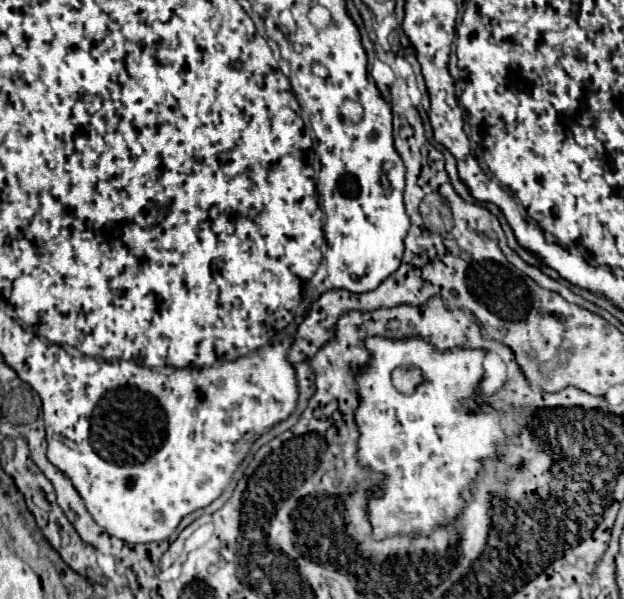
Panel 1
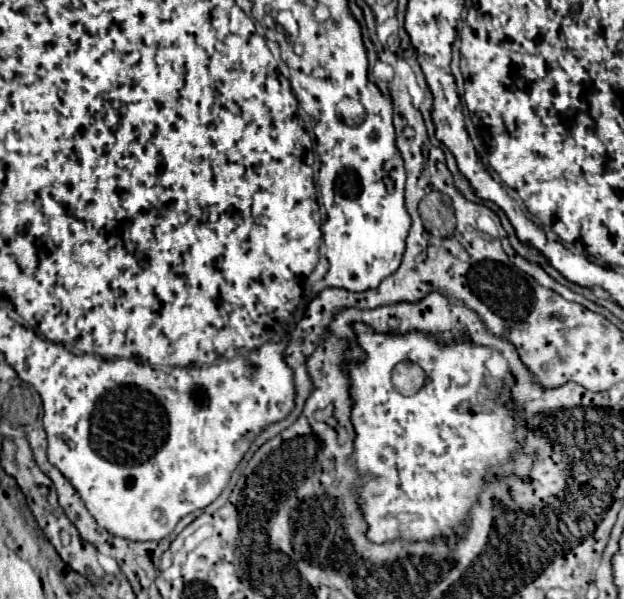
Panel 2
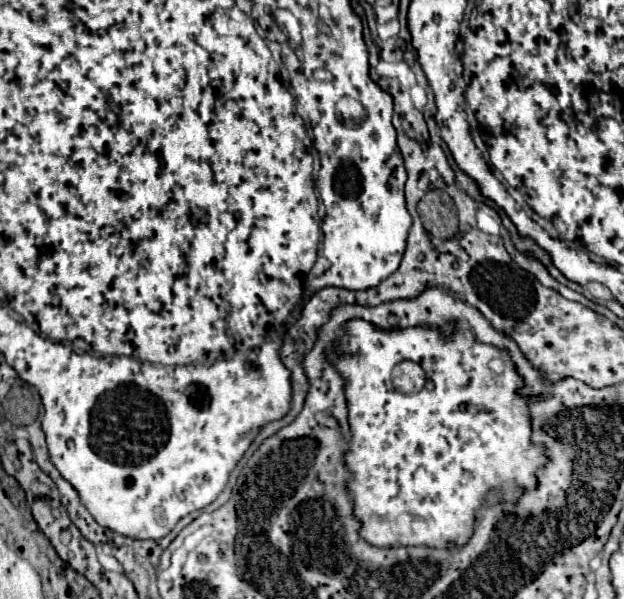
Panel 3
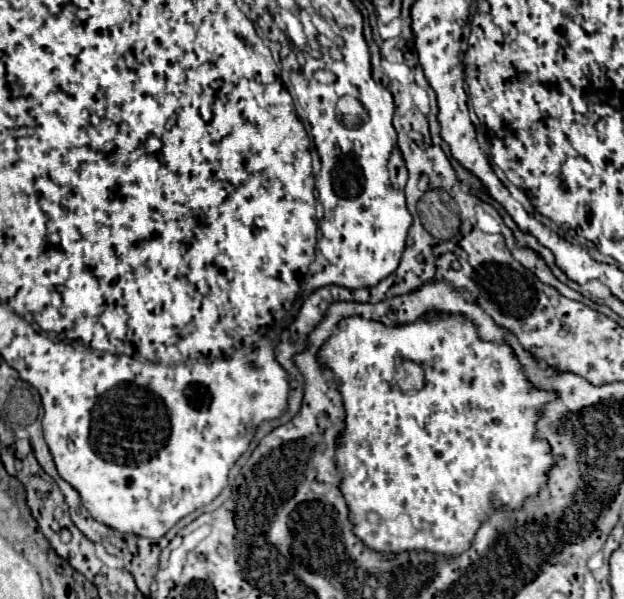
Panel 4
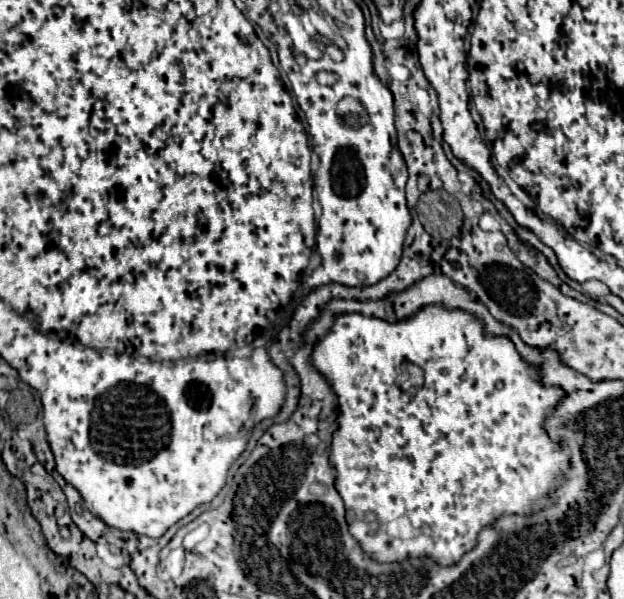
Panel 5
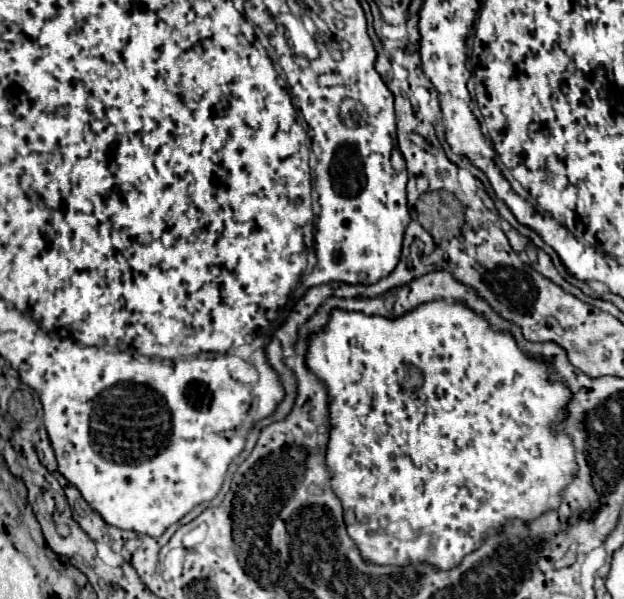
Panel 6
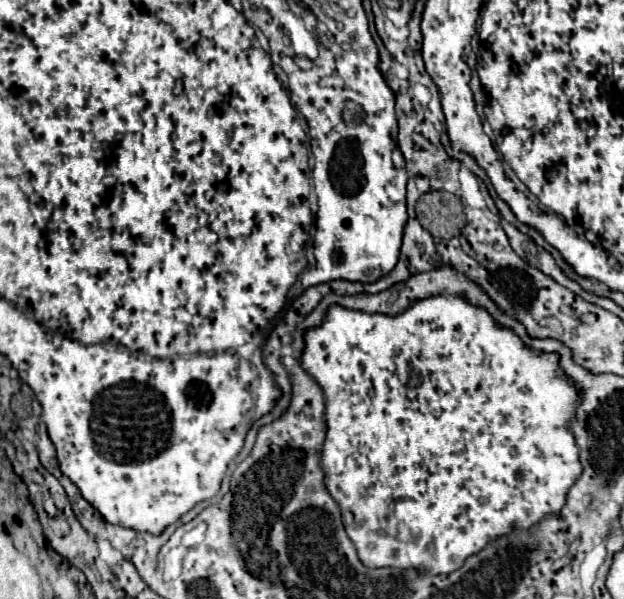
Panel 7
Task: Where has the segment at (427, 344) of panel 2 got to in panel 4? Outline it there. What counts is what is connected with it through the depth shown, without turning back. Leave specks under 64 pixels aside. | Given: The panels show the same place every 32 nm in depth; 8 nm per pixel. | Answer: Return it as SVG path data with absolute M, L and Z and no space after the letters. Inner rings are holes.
M428 312L410 324L398 324L398 326L386 326L378 320L366 320L362 316L348 316L348 318L342 318L338 322L336 332L320 346L316 358L322 364L322 368L326 368L334 374L334 380L338 382L338 392L342 394L344 412L346 412L344 430L340 432L338 440L336 440L336 466L340 468L340 474L342 474L340 492L348 504L348 510L350 510L348 518L354 524L352 532L356 538L360 538L364 542L364 546L368 550L380 552L382 558L386 558L386 560L400 556L404 550L406 552L426 550L426 552L432 552L436 556L444 556L446 560L460 556L464 550L468 550L472 546L474 534L478 532L482 522L488 520L488 516L492 512L496 512L500 508L520 510L520 508L524 508L528 498L534 498L536 494L540 494L542 488L546 488L546 484L548 484L550 470L560 460L560 456L556 456L552 452L552 446L548 440L536 438L536 424L540 420L542 408L546 404L550 404L552 400L556 400L558 394L554 390L540 390L538 386L534 386L530 382L530 378L526 376L522 364L518 362L512 346L506 342L482 340L478 334L478 326L462 314L446 314L446 312L430 314ZM404 360L412 360L412 362L420 364L426 372L426 384L414 396L404 396L394 386L396 366L402 364Z

